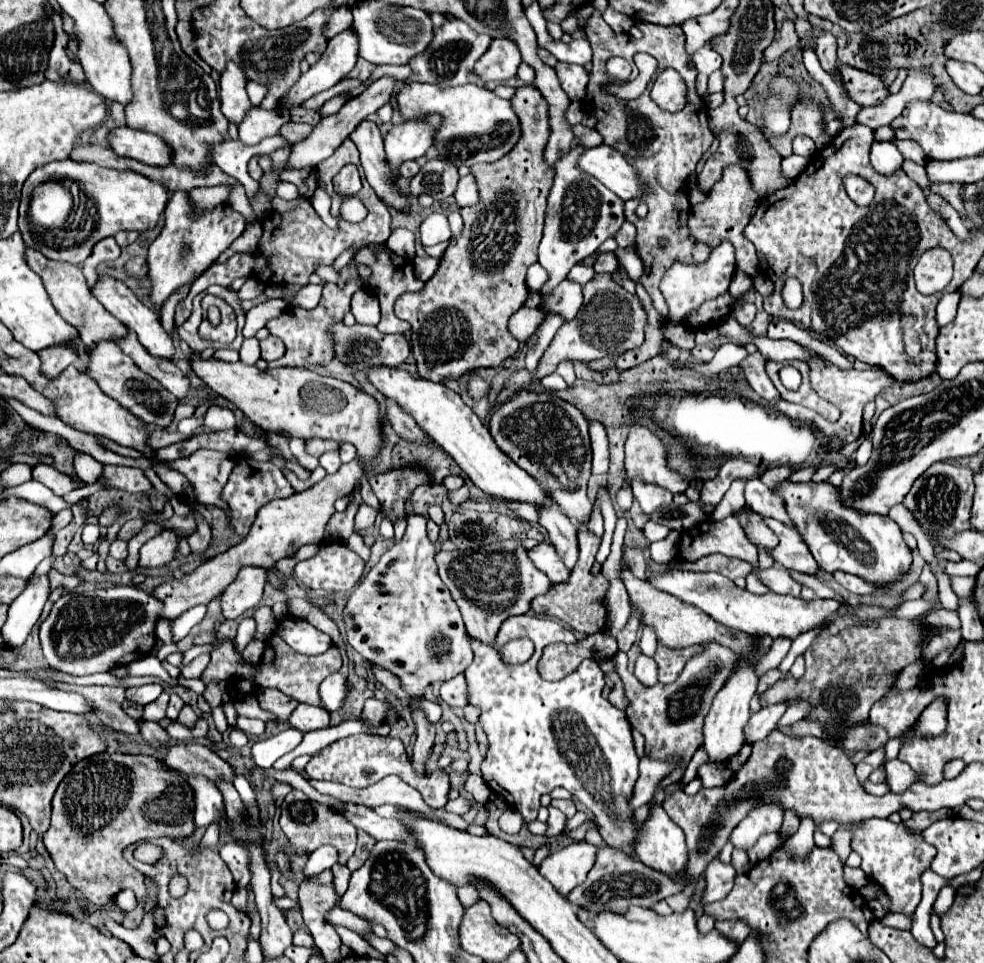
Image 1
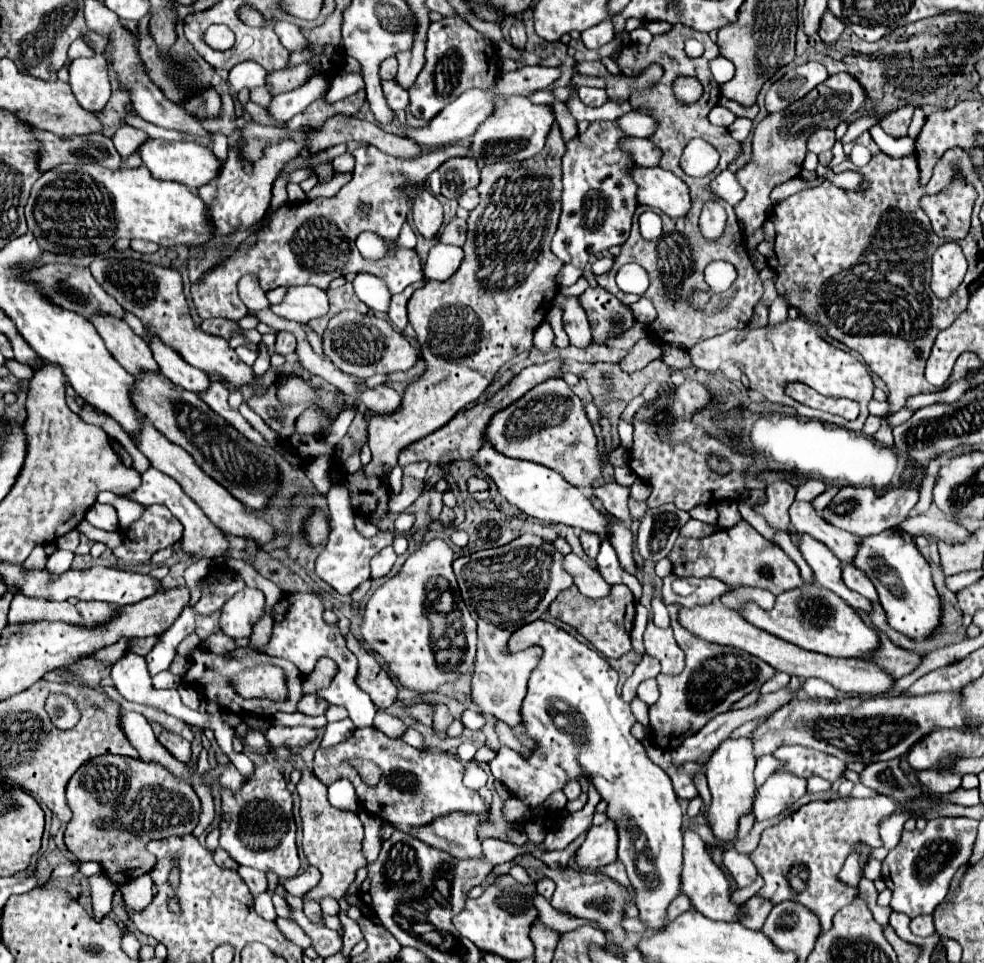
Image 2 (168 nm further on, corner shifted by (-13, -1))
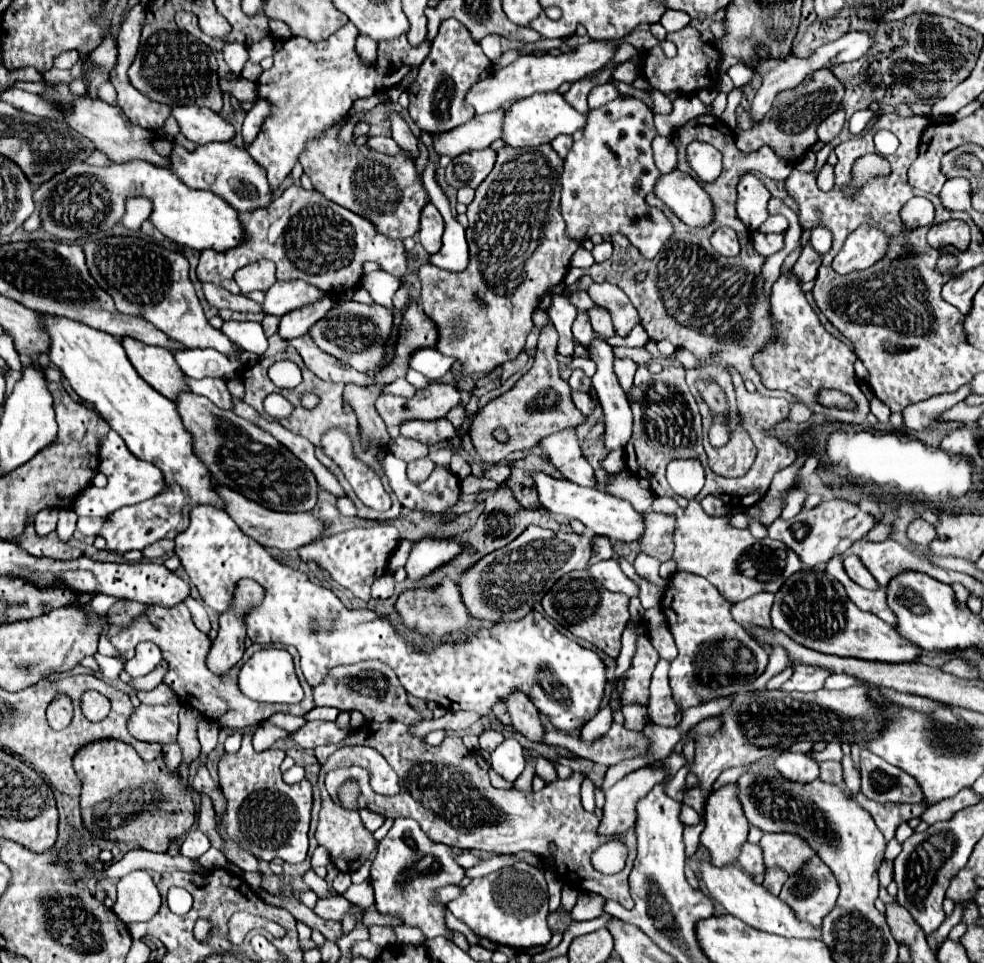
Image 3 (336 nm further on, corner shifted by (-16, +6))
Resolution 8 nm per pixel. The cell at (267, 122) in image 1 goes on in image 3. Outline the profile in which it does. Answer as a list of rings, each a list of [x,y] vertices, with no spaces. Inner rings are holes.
[[[360,35],[356,41],[356,51],[360,53],[360,57],[364,57],[364,61],[374,61],[376,59],[376,41]]]

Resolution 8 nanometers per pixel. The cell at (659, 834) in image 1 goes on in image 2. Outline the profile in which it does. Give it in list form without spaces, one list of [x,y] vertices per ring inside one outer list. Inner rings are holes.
[[[683,832],[683,870],[681,870],[681,892],[689,896],[691,906],[697,908],[707,918],[713,920],[725,920],[725,922],[735,922],[739,906],[731,902],[731,892],[729,892],[729,880],[721,872],[717,864],[713,864],[711,856],[705,850],[703,840],[695,832]]]

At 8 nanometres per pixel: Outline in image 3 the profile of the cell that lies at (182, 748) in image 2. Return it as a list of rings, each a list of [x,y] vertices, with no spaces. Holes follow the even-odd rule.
[[[178,701],[168,705],[138,705],[128,719],[128,731],[138,741],[168,745],[178,735],[178,709]]]

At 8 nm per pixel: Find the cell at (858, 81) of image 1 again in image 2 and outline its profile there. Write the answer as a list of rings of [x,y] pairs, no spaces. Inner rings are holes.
[[[839,72],[835,76],[829,76],[817,88],[813,88],[797,104],[791,104],[785,112],[769,114],[765,120],[757,124],[753,134],[751,160],[735,174],[737,182],[745,188],[745,198],[739,204],[735,204],[735,216],[745,236],[753,236],[753,232],[761,228],[761,224],[765,222],[769,208],[773,208],[773,202],[769,198],[771,190],[777,184],[783,184],[795,178],[797,172],[801,170],[803,158],[807,154],[807,148],[805,148],[807,138],[817,130],[837,128],[837,124],[847,120],[851,114],[855,114],[865,104],[865,100],[867,100],[867,94],[861,82],[849,72]]]

